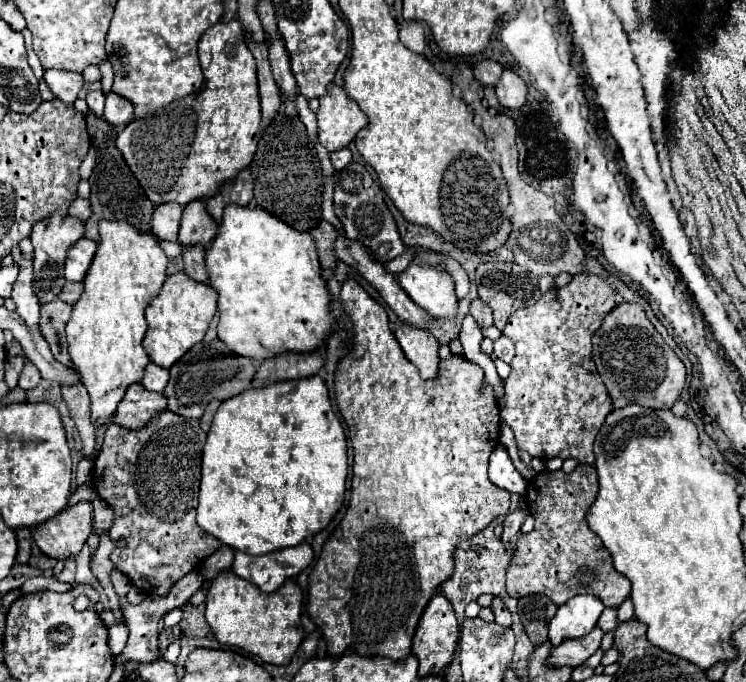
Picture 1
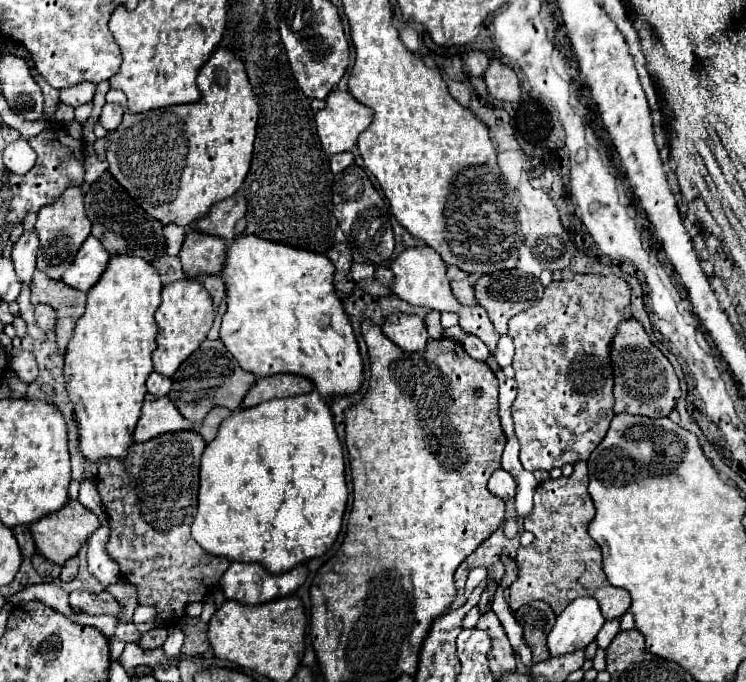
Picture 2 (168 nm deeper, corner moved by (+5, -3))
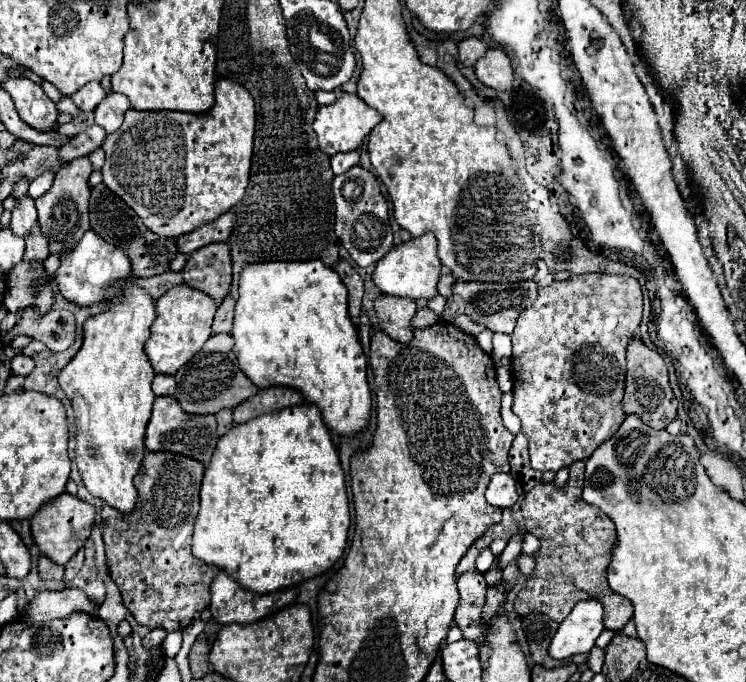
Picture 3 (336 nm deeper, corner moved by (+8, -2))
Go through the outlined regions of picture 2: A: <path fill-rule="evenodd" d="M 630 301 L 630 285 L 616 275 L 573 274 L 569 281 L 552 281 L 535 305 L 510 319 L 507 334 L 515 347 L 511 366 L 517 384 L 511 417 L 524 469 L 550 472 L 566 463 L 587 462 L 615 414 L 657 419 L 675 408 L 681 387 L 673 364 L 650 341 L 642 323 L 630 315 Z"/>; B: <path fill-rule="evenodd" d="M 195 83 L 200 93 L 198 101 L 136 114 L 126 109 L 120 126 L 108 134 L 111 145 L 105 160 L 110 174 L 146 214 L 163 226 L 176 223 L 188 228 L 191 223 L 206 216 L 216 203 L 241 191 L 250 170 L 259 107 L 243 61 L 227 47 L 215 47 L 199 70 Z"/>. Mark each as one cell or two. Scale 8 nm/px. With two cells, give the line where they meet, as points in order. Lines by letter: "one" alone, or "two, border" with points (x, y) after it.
A: two, border (631, 316), (616, 326), (609, 343), (614, 414)
B: one

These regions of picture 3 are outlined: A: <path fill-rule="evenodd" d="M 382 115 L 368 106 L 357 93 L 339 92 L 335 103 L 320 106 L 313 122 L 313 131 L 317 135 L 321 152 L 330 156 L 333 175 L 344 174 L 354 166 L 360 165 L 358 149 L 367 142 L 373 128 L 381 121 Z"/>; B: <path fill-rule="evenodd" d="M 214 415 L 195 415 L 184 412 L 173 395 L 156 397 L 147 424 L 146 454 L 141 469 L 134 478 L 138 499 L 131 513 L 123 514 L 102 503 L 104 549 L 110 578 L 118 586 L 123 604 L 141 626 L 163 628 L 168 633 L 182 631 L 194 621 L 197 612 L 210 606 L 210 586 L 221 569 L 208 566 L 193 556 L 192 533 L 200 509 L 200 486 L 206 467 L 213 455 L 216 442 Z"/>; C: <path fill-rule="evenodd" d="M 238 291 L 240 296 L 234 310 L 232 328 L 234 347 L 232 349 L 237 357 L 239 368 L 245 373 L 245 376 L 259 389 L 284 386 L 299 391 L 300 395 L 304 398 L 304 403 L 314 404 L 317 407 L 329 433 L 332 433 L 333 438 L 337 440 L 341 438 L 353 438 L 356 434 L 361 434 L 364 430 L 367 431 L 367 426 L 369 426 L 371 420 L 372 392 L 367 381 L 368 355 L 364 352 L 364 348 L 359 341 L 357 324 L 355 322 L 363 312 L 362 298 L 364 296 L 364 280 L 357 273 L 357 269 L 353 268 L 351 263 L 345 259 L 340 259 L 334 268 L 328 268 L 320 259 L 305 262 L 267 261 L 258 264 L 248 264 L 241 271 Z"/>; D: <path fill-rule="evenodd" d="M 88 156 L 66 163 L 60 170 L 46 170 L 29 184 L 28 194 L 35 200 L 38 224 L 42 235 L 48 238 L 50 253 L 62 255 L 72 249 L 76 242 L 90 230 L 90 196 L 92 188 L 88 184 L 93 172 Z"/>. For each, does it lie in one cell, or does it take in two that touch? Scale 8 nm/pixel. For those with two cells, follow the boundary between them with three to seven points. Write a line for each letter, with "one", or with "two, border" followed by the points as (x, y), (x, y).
A: two, border (357, 150), (353, 149), (330, 156)
B: two, border (146, 451), (181, 453), (206, 466)
C: two, border (334, 268), (346, 289), (348, 314), (355, 320)
D: two, border (56, 171), (50, 187), (34, 199)

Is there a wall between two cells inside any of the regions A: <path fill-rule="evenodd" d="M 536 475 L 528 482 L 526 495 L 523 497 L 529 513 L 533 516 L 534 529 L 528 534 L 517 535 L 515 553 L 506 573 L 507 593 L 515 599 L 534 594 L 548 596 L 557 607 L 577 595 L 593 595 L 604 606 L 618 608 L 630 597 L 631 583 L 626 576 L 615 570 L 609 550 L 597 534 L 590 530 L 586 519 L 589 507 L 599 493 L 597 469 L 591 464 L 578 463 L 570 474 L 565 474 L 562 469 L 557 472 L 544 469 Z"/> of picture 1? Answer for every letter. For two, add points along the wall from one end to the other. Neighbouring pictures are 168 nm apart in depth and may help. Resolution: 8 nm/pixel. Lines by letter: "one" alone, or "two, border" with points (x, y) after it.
A: one

